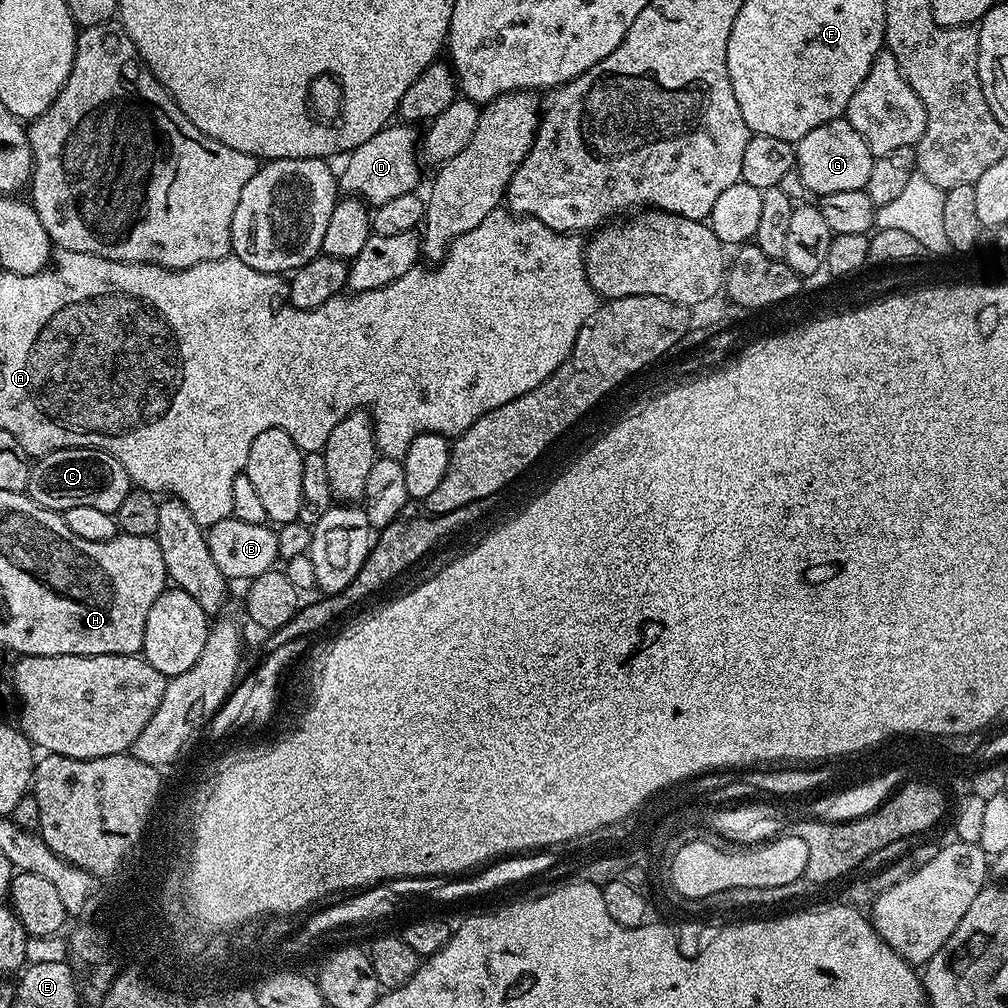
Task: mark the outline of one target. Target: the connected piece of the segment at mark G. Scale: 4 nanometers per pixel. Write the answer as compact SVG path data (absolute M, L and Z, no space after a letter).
M846 118L831 120L822 126L814 126L806 138L795 141L796 167L809 193L816 192L817 197L826 194L838 194L841 190L865 190L870 180L873 163L872 145L850 126Z

